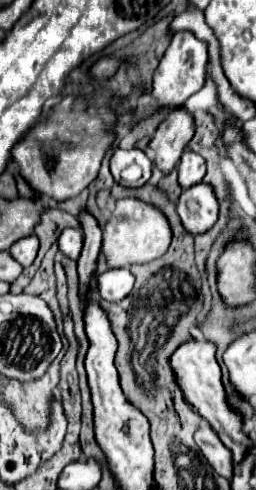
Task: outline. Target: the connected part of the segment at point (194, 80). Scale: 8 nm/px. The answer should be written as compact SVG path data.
M178 31L174 33L166 53L160 59L160 65L154 73L154 89L152 95L158 99L160 105L178 107L184 101L204 87L206 83L206 63L208 60L207 45L200 41L192 31Z

